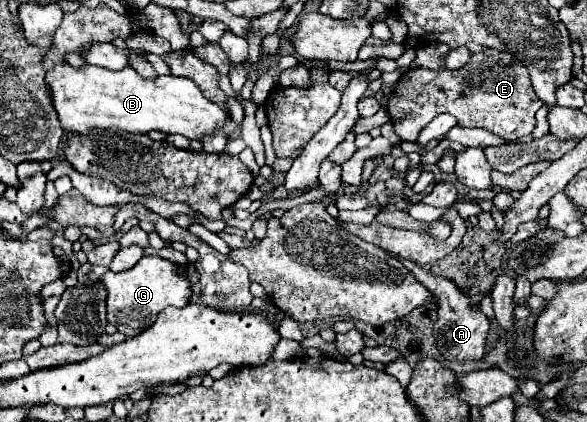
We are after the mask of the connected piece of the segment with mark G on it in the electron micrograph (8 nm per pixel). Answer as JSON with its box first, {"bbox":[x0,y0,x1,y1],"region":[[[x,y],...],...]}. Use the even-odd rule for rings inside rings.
{"bbox":[99,257,191,337],"region":[[[143,257],[133,269],[113,273],[107,271],[99,283],[105,285],[107,291],[107,319],[111,325],[115,325],[117,331],[125,333],[127,337],[139,335],[143,329],[147,329],[157,313],[161,313],[165,307],[183,307],[191,299],[191,283],[185,275],[177,273],[177,265],[161,259],[161,257]]]}

